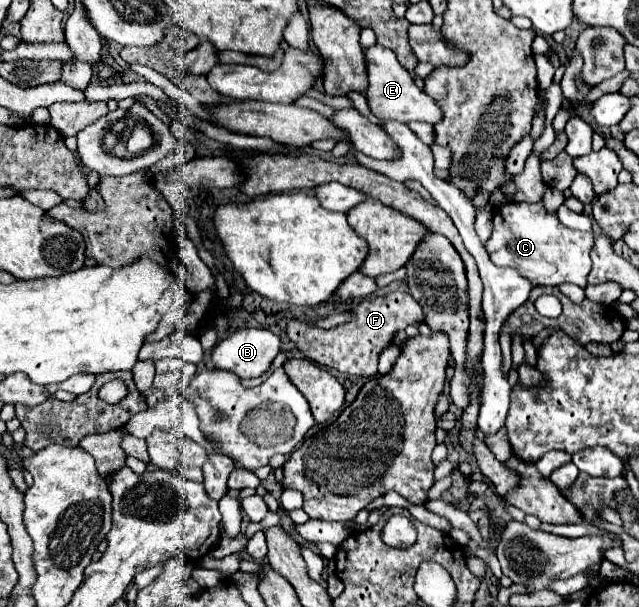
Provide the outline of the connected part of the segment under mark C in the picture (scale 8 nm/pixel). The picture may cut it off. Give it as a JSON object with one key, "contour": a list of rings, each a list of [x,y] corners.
{"contour":[[[505,204],[495,210],[501,216],[501,224],[493,224],[493,234],[487,242],[487,252],[495,266],[519,268],[535,286],[557,286],[561,282],[573,282],[581,288],[587,286],[587,274],[591,268],[591,232],[579,232],[563,226],[555,214],[549,214],[543,204]]]}

